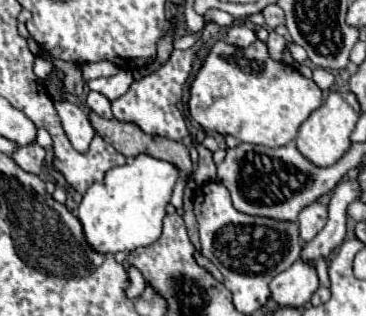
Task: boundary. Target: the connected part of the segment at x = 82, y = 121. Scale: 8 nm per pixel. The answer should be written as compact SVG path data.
M55 103L57 115L63 123L63 129L71 141L71 145L79 153L87 153L89 145L95 137L95 129L89 123L89 117L73 103Z

